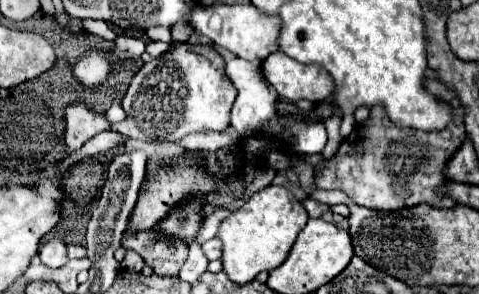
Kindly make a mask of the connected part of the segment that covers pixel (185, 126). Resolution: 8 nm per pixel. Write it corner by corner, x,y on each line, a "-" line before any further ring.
185,42
185,44
179,44
171,54
163,54
161,58
147,62
135,74
123,98
123,110
127,118
121,124
115,124
115,130
145,142
149,140
177,142
191,132
209,132
209,130
225,132
231,126
229,118
231,118
231,106
235,102
235,96
237,96
237,90
233,90
229,80
225,80
221,54
213,46
199,46
199,44
193,46

